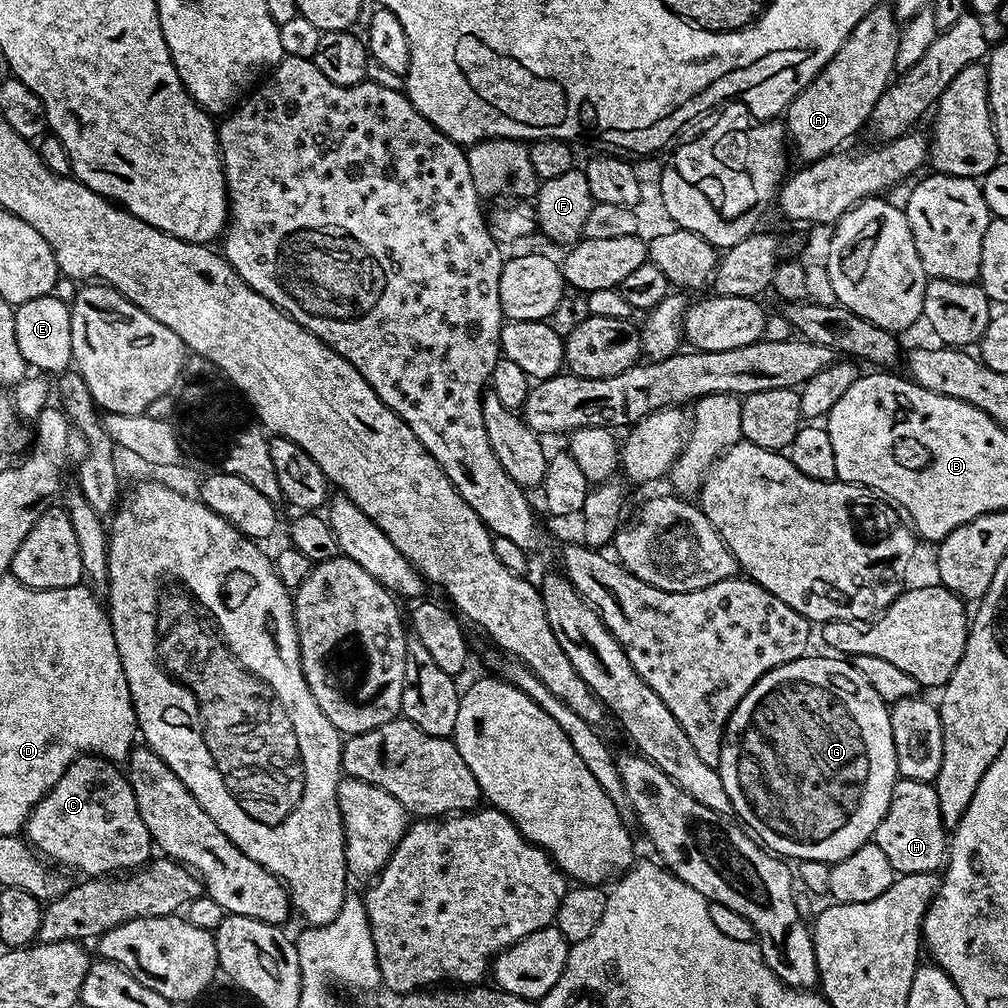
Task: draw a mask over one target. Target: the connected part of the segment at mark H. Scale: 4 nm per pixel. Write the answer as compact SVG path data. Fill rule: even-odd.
M897 779L890 794L890 806L876 828L874 843L882 846L897 874L936 872L946 860L946 829L938 810L938 794L932 784Z

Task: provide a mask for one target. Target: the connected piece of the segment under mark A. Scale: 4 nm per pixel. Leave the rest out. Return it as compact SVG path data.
M884 2L877 3L876 8L850 30L838 54L834 54L823 70L792 99L786 113L786 127L795 155L797 152L801 161L811 162L832 155L847 136L854 135L871 121L878 98L896 72L900 30L895 11Z

